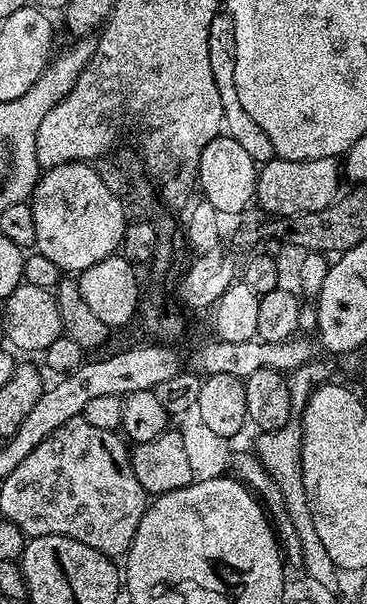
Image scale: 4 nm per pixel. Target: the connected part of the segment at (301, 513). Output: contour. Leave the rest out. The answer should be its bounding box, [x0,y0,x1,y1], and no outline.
[255,420,338,587]

